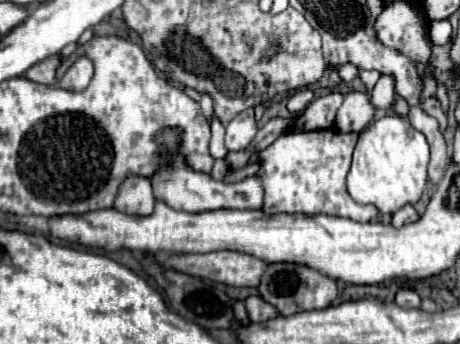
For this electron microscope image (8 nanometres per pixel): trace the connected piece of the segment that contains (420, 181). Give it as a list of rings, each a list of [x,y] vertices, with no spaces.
[[[386,115],[370,123],[358,137],[352,167],[348,173],[348,193],[356,203],[370,203],[380,213],[394,213],[408,203],[420,201],[426,189],[428,143],[402,115]]]

